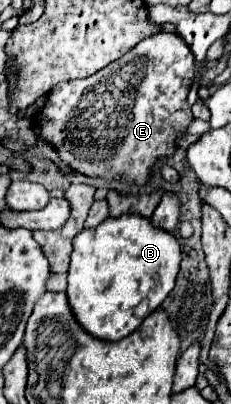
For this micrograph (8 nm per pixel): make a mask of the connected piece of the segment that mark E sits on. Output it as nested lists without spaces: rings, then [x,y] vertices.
[[[155,33],[143,43],[137,43],[127,55],[103,67],[87,79],[75,79],[57,83],[45,95],[43,109],[33,115],[33,123],[39,127],[39,137],[55,147],[59,159],[73,171],[87,177],[119,179],[125,183],[145,185],[151,179],[151,167],[169,155],[177,147],[177,139],[187,133],[193,121],[187,93],[193,81],[193,53],[187,43],[175,33]]]

